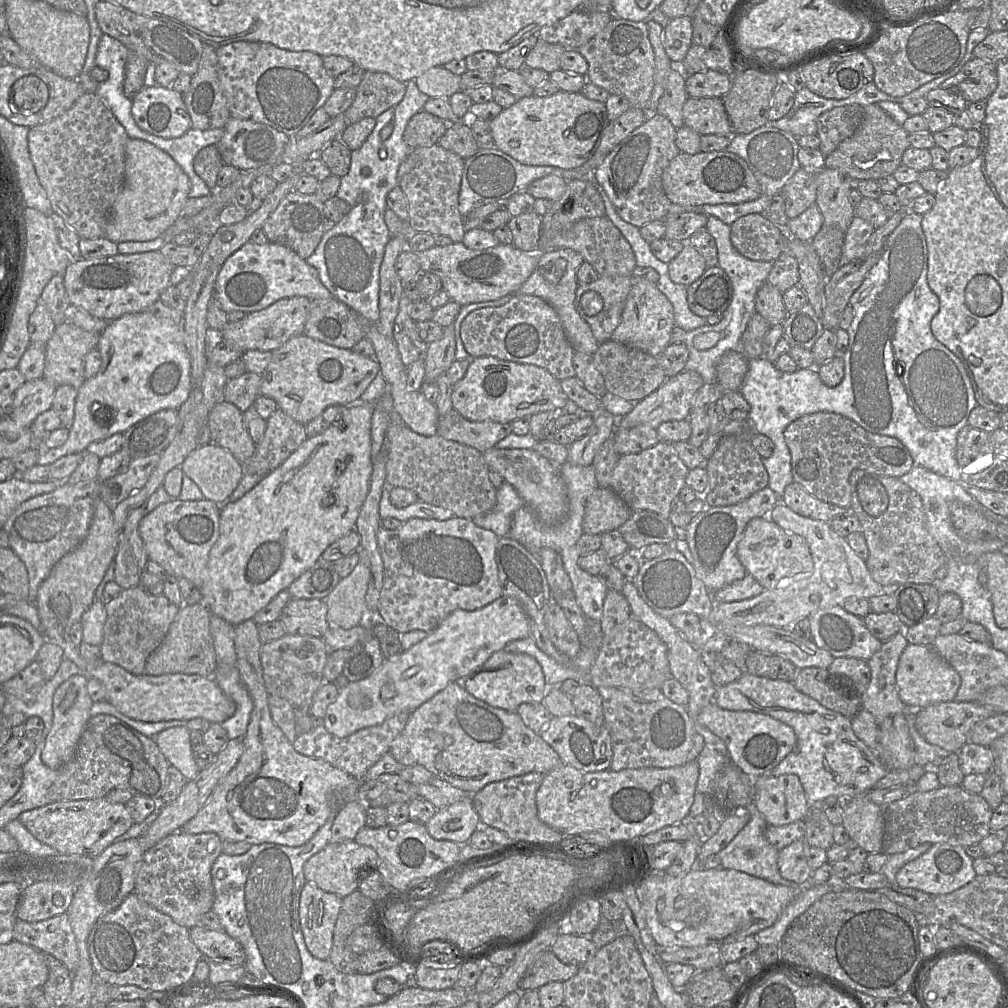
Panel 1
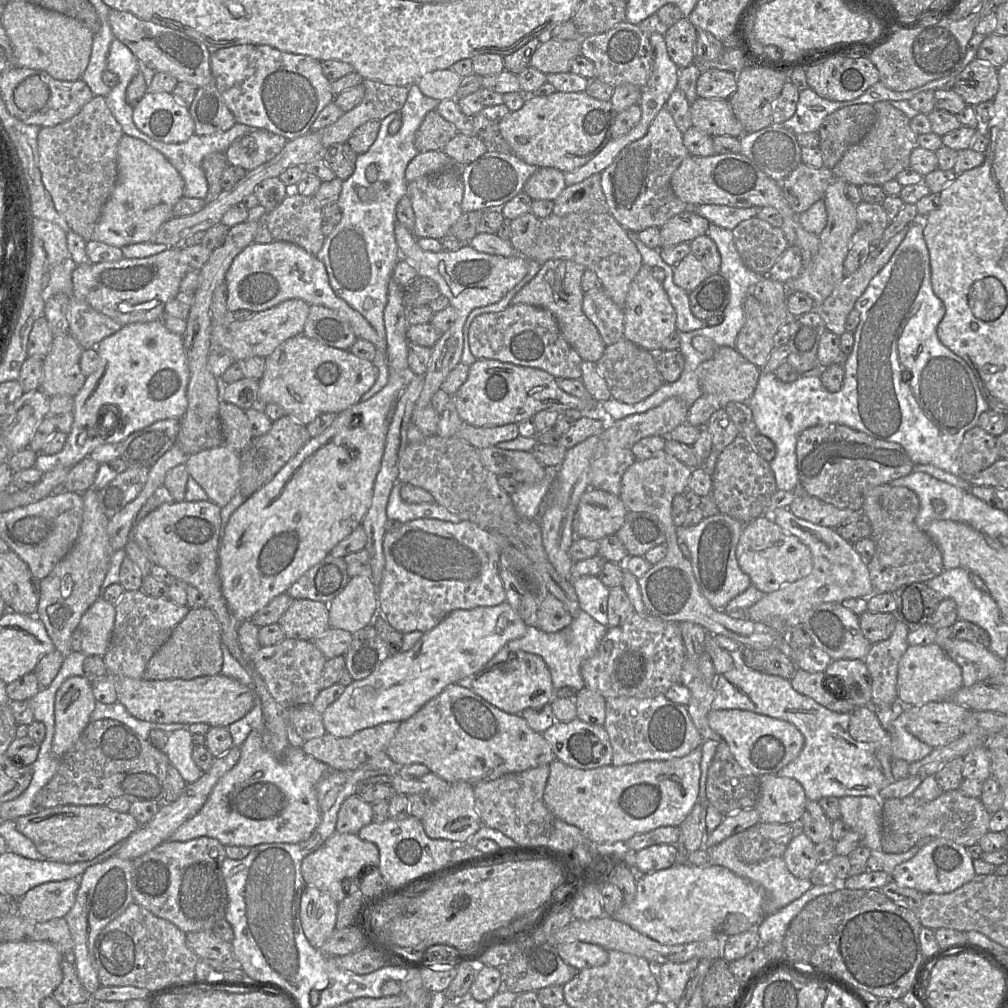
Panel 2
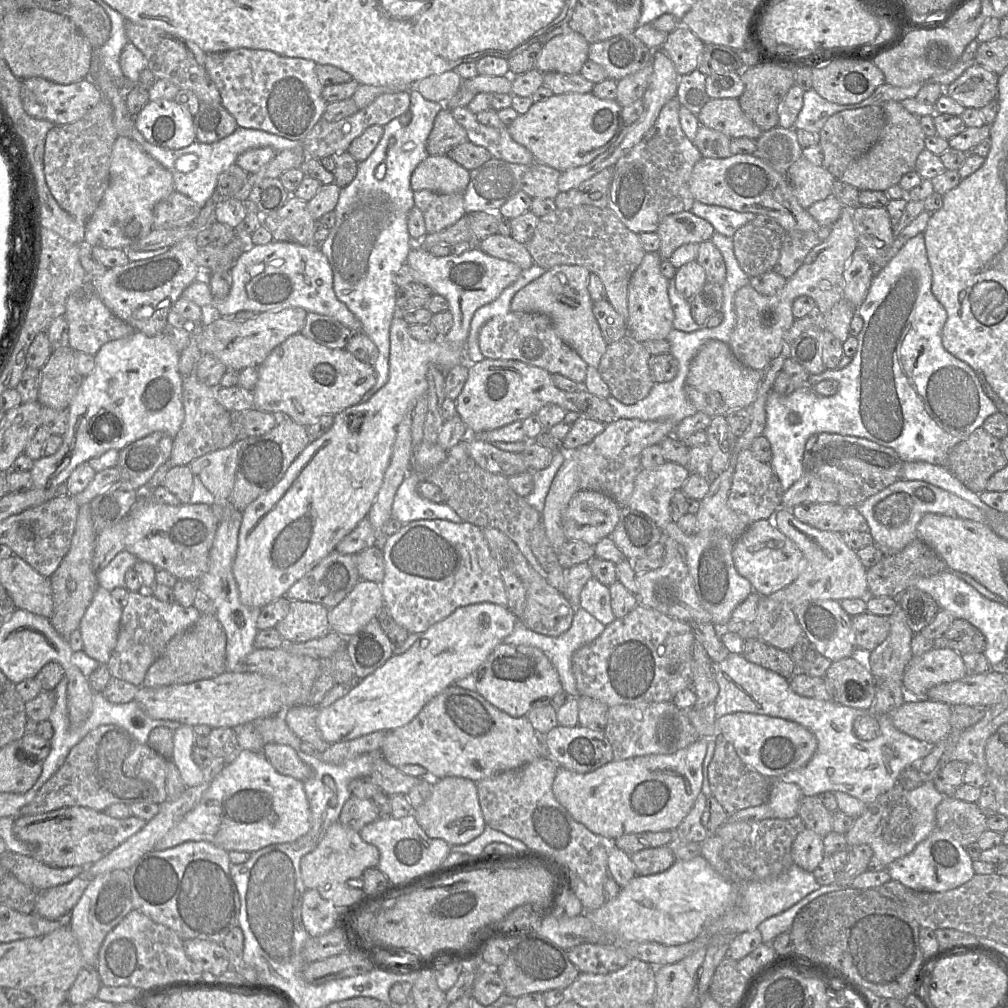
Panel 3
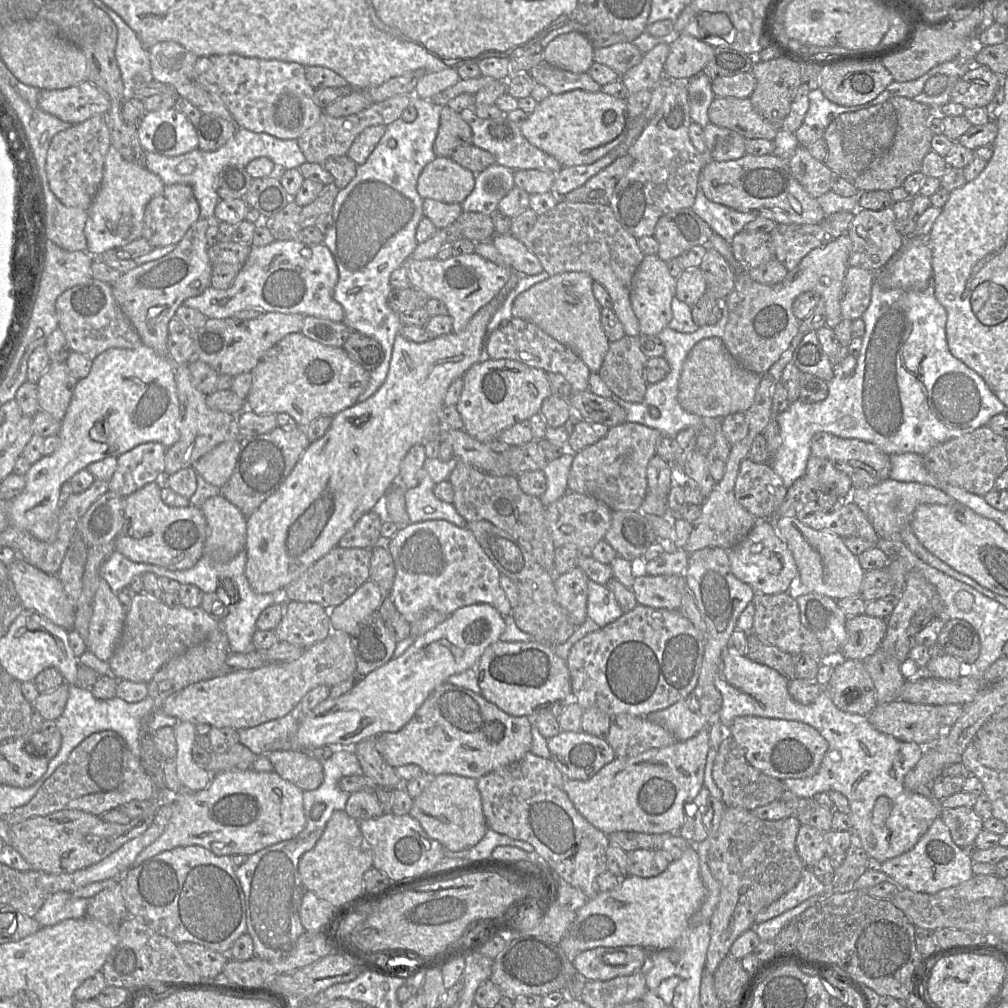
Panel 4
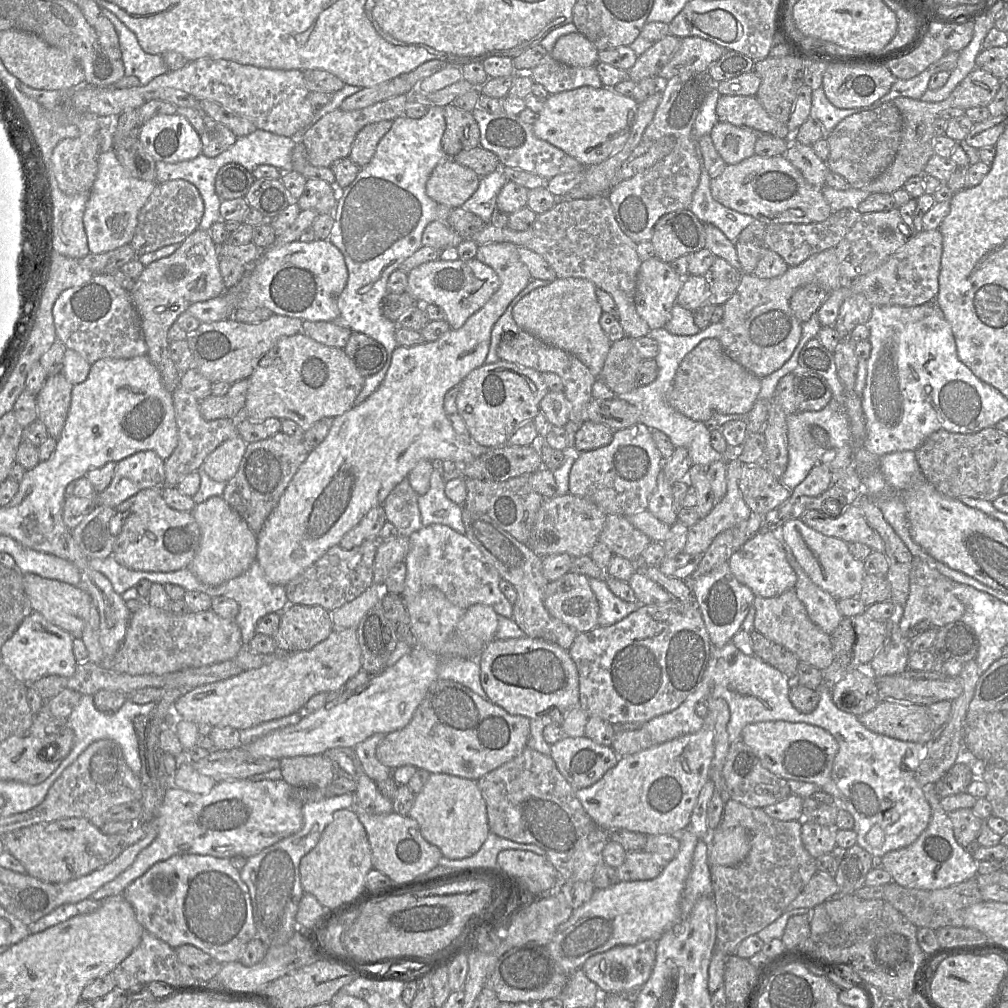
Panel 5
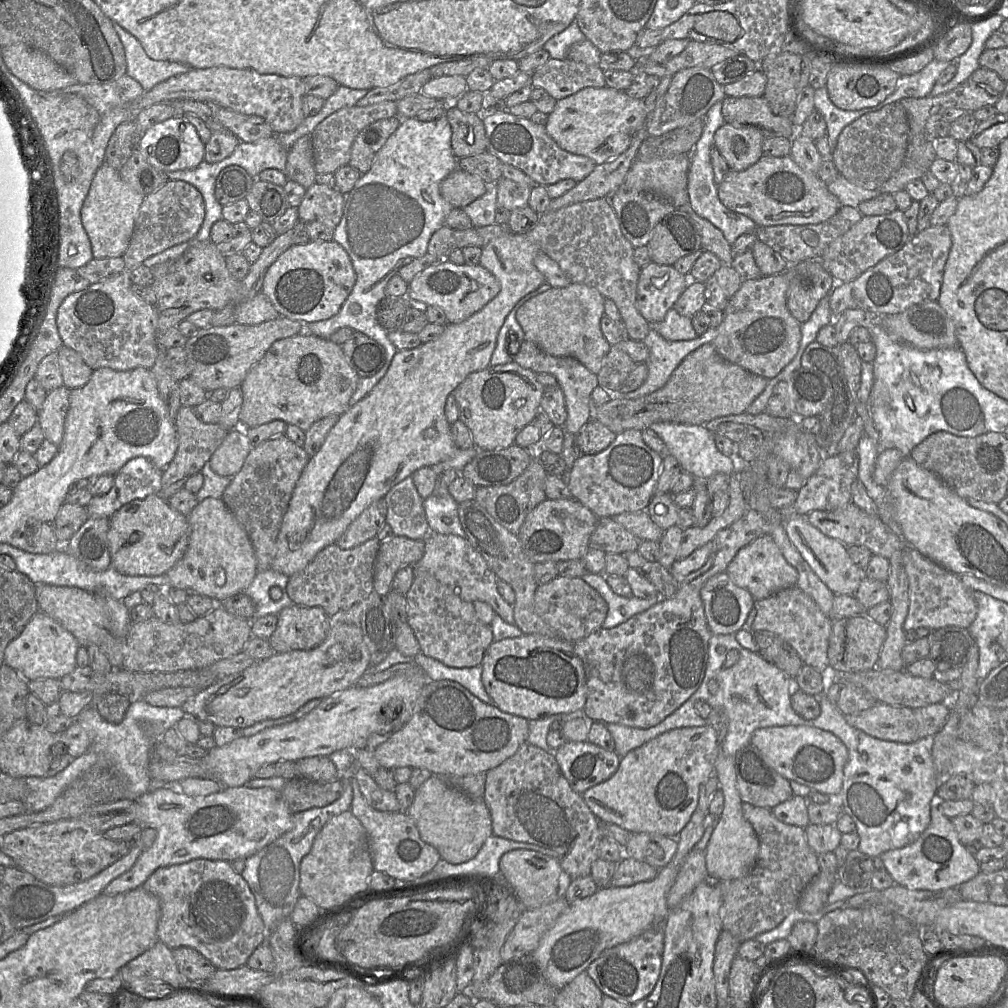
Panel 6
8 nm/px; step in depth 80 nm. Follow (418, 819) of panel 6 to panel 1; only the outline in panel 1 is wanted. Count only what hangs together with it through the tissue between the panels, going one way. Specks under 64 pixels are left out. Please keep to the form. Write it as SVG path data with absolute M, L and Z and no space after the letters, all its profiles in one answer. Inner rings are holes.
M471 795L438 809L425 825L434 839L467 844L473 832L481 826L481 822Z

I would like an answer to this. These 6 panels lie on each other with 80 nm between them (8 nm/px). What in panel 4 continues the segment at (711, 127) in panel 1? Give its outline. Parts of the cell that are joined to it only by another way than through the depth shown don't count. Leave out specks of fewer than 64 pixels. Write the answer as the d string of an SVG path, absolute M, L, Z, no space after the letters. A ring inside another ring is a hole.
M715 97L708 108L710 123L733 130L746 139L773 140L778 132L753 107L749 98Z

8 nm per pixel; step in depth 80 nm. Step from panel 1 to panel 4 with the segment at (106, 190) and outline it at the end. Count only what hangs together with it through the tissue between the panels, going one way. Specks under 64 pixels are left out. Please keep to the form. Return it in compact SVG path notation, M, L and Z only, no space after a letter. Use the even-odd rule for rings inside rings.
M97 114L57 133L46 155L45 169L55 196L68 207L89 209L103 178L104 163L111 146L106 114Z

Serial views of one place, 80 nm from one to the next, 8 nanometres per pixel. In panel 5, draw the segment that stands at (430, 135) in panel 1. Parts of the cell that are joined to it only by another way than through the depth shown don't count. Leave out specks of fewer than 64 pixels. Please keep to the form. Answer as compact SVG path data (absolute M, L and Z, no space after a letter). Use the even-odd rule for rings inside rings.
M448 104L443 107L443 115L446 128L441 144L446 157L453 158L461 151L479 146L480 130L471 112Z

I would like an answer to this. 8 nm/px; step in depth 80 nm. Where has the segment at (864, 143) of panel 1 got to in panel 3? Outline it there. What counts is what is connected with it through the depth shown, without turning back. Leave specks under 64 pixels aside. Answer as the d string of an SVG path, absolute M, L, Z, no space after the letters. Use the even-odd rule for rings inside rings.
M888 100L879 103L885 113L885 126L878 141L859 159L851 163L840 180L859 191L876 190L886 192L899 184L903 175L915 170L916 160L925 149L925 137L919 117L905 109L900 102Z

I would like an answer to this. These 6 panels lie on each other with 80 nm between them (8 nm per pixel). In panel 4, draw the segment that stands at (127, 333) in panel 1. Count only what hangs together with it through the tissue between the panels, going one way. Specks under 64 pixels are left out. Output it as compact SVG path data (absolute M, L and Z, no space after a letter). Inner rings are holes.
M141 344L135 349L110 348L93 359L90 373L78 380L70 405L58 436L59 446L50 456L42 457L31 465L25 475L26 485L23 492L9 501L10 525L22 529L34 538L52 542L59 529L59 514L62 508L62 485L80 470L86 469L93 462L109 456L120 456L135 446L146 442L158 442L166 448L179 439L179 402L175 382L175 365L169 357L158 355L153 349ZM97 424L104 424L105 441L95 441L90 430Z

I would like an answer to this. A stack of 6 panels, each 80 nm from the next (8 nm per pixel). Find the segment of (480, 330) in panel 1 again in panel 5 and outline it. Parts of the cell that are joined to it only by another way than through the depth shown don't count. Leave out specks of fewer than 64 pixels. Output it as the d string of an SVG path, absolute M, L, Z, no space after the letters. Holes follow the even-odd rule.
M520 330L518 333L504 333L497 348L497 355L501 360L517 365L533 368L540 373L555 373L563 382L564 394L570 405L570 420L582 423L586 419L586 406L592 397L592 386L597 380L590 370L571 353L546 344L537 337Z

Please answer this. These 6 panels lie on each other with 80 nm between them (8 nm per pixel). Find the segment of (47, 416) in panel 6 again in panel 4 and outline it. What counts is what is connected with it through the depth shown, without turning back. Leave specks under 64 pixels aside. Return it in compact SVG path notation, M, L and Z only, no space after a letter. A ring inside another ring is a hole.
M51 363L37 384L39 409L62 422L77 382L66 363Z

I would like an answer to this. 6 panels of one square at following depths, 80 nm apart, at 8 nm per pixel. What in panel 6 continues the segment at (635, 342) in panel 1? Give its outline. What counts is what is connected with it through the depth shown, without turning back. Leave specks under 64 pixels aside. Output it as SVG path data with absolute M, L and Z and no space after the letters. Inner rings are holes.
M650 262L641 268L636 306L648 323L662 321L688 286L690 274L681 274L673 265Z

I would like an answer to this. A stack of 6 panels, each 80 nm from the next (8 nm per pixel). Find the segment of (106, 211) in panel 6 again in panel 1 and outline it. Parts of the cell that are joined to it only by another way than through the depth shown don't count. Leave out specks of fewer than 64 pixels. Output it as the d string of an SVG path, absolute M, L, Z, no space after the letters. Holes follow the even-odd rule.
M130 138L126 144L125 179L105 226L105 238L120 243L150 241L162 236L182 213L190 180L177 162L153 144Z

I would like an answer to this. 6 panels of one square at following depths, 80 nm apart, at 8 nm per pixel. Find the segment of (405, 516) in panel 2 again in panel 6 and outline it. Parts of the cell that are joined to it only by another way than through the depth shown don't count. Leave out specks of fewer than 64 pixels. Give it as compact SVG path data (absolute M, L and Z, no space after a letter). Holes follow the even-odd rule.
M431 494L423 500L423 507L431 532L466 538L458 516L458 503L450 494L441 497Z

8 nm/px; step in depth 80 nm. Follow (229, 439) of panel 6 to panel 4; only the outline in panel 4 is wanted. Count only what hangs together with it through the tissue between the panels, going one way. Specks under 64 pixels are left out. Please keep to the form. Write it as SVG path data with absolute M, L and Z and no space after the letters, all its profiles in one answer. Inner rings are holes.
M239 439L226 441L203 455L193 468L206 482L222 488L234 471L239 452Z

